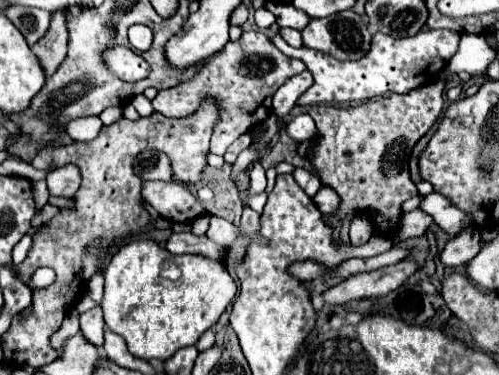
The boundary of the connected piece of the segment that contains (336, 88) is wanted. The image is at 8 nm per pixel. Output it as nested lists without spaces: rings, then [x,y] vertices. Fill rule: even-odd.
[[[426,29],[418,31],[414,37],[394,39],[384,33],[372,37],[370,51],[358,61],[338,61],[332,55],[314,51],[310,47],[290,47],[280,35],[274,37],[274,45],[288,57],[300,59],[306,69],[314,75],[314,85],[298,99],[298,105],[336,105],[348,101],[366,101],[386,93],[410,93],[412,89],[434,83],[446,69],[448,61],[458,49],[460,33],[450,29]]]

